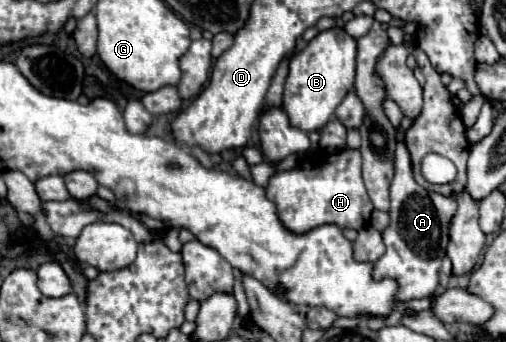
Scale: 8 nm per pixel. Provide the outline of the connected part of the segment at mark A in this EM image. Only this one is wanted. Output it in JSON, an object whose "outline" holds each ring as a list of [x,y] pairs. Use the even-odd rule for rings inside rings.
{"outline":[[[397,142],[395,148],[395,174],[391,180],[391,224],[383,230],[383,242],[387,252],[375,262],[373,276],[375,280],[393,278],[399,284],[399,292],[395,300],[413,300],[413,298],[429,298],[439,286],[439,268],[447,248],[447,228],[451,216],[455,214],[455,200],[445,198],[437,192],[425,192],[415,180],[411,172],[409,152],[403,142]]]}

